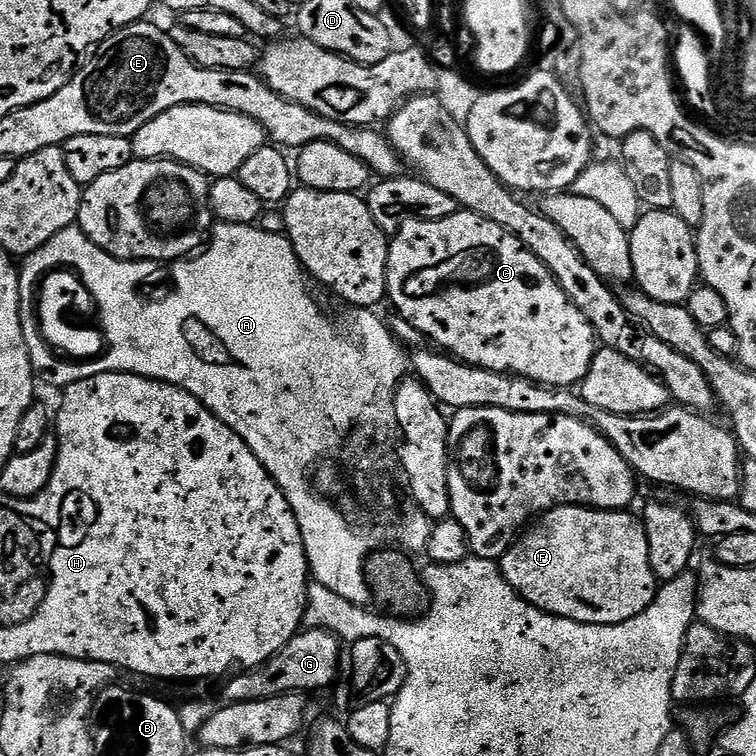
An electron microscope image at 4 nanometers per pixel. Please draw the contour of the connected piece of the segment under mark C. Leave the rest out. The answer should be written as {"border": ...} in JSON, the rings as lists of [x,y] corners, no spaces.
{"border":[[[458,210],[450,218],[442,218],[434,222],[406,222],[402,230],[397,232],[394,239],[388,245],[388,294],[387,299],[397,308],[403,319],[410,321],[425,338],[432,340],[437,349],[451,354],[455,359],[464,361],[465,364],[473,364],[475,368],[485,368],[495,372],[506,372],[517,376],[525,376],[533,380],[535,384],[545,384],[547,388],[572,388],[579,385],[586,378],[590,370],[592,360],[598,351],[596,331],[590,326],[590,322],[578,310],[578,306],[572,304],[572,299],[562,290],[560,283],[552,277],[552,272],[547,266],[531,252],[513,232],[506,231],[502,226],[490,222],[485,216],[477,212]]]}

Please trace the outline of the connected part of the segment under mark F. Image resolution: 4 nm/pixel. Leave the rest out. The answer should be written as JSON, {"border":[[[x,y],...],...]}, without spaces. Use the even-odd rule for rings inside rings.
{"border":[[[569,506],[567,508],[554,508],[551,512],[544,513],[539,517],[517,539],[516,543],[499,560],[500,573],[506,578],[506,582],[518,593],[526,602],[530,602],[538,610],[550,613],[551,616],[561,616],[570,618],[574,622],[583,624],[621,624],[638,614],[642,614],[656,600],[658,591],[658,581],[654,570],[650,566],[650,550],[648,549],[648,539],[644,533],[643,523],[639,519],[632,517],[631,511],[623,512],[604,512],[601,508],[581,508],[579,506]]]}

